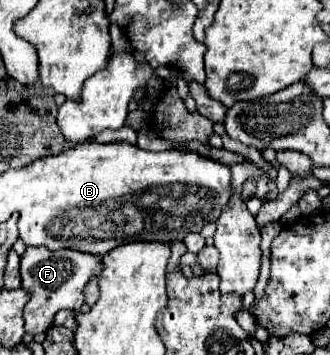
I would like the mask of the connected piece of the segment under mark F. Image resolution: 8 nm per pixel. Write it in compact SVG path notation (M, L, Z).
M28 247L20 261L20 273L22 273L22 289L30 293L30 301L24 309L26 333L36 335L48 331L58 311L62 309L80 311L80 307L84 305L82 291L86 283L92 277L100 277L102 273L102 257L72 249L48 251L46 247Z

